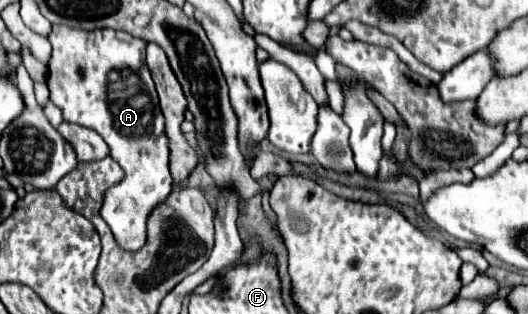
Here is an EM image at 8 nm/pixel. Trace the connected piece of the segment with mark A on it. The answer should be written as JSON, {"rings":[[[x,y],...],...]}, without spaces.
{"rings":[[[53,25],[49,33],[49,43],[53,47],[49,59],[49,77],[47,77],[51,101],[61,109],[63,121],[77,123],[97,131],[103,137],[103,141],[109,145],[111,157],[125,171],[125,179],[105,193],[101,217],[113,229],[115,241],[123,249],[139,249],[145,243],[147,215],[157,203],[165,201],[165,197],[173,189],[173,177],[169,173],[171,149],[165,133],[165,117],[159,109],[155,85],[145,65],[145,41],[135,39],[129,33],[117,29],[85,31],[85,29],[71,29],[67,25]]]}

